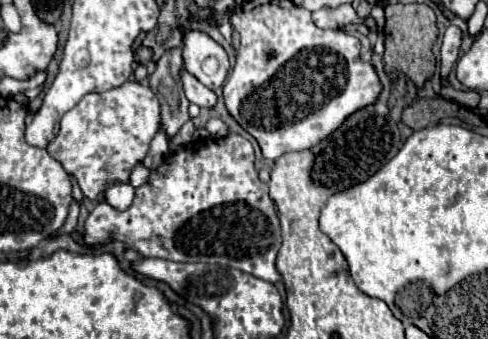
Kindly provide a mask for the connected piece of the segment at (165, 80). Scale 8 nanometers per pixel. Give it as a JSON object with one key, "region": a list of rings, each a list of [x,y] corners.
{"region":[[[173,47],[161,55],[155,73],[149,77],[149,87],[161,103],[161,127],[169,139],[173,139],[179,133],[181,125],[189,121],[189,101],[183,95],[179,81],[181,67],[181,47]]]}

